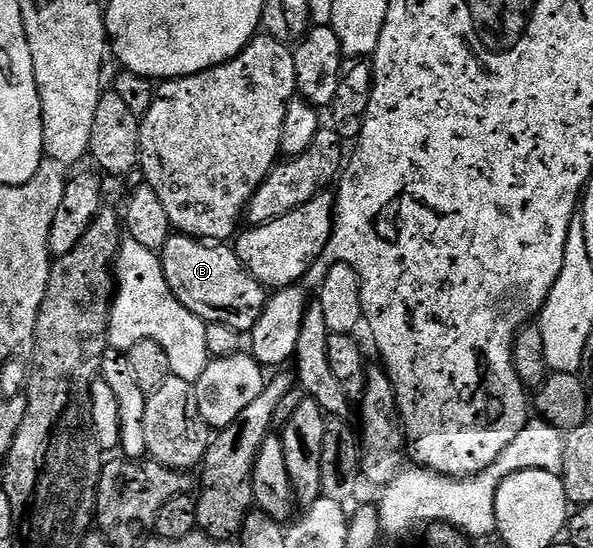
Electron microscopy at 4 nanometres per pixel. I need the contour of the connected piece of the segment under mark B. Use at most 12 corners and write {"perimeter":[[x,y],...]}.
{"perimeter":[[175,233],[160,251],[180,304],[249,332],[268,290],[229,245]]}

